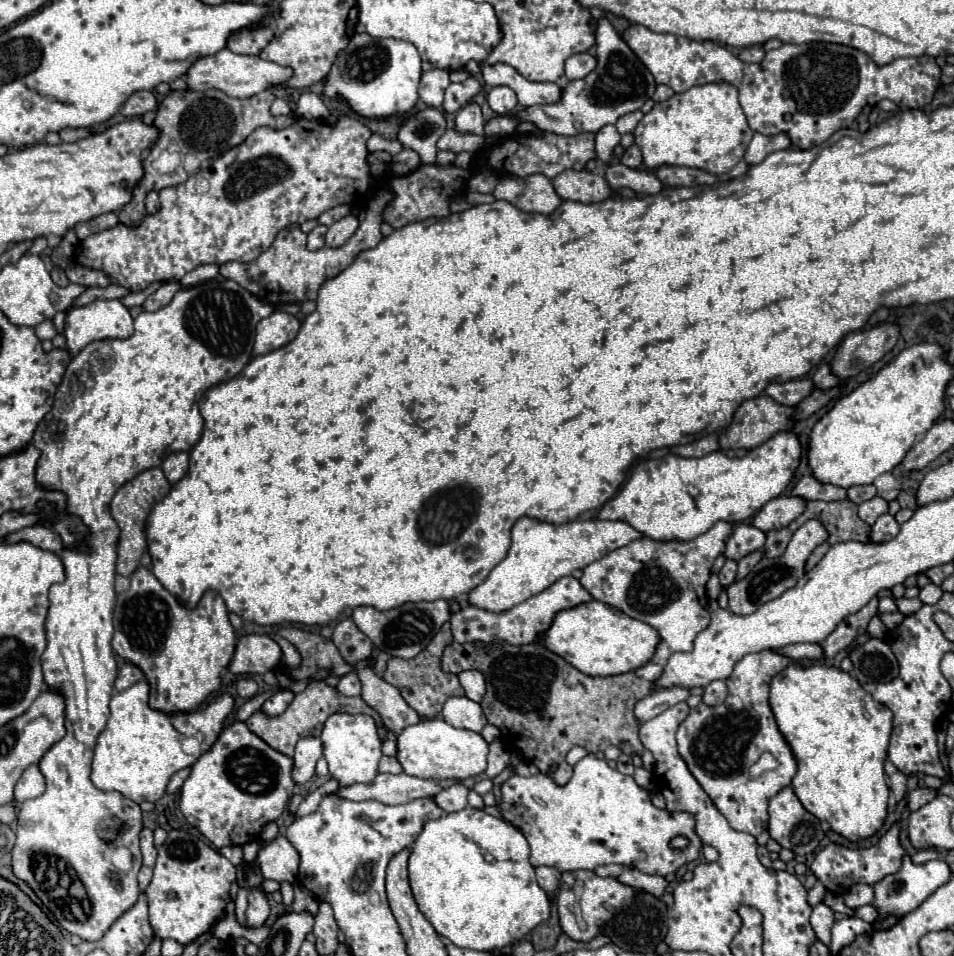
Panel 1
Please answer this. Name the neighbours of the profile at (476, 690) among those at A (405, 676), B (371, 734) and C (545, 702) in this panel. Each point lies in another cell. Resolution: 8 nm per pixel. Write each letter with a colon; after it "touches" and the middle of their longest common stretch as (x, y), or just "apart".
A: touches (459, 683)
B: apart
C: touches (483, 677)

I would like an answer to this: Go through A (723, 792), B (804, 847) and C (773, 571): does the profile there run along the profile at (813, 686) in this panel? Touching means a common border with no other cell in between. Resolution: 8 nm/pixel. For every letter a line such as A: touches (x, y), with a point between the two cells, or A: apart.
A: touches (777, 724)
B: touches (803, 805)
C: apart

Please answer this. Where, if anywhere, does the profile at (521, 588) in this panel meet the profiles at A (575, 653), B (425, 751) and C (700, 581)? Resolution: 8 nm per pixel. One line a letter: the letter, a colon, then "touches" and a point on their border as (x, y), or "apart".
A: apart
B: apart
C: touches (612, 551)

